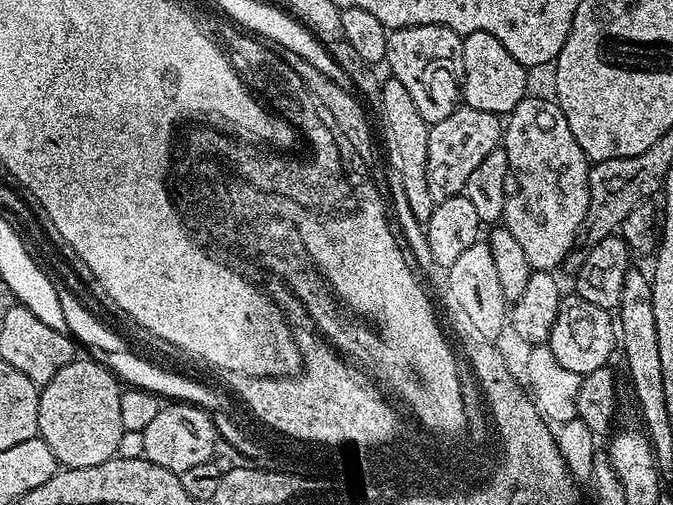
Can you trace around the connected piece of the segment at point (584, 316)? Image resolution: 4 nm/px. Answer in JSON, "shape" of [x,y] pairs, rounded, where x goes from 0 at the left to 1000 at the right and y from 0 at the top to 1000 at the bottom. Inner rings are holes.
{"shape":[[[854,582],[840,584],[832,596],[829,630],[817,653],[813,679],[832,725],[871,747],[905,719],[909,695],[918,689],[918,642],[911,620],[895,606],[881,606],[871,590]]]}

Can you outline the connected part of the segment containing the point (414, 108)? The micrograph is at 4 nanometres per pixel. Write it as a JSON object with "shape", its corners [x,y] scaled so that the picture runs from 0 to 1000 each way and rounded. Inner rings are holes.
{"shape":[[[577,154],[566,164],[562,212],[566,246],[565,253],[562,250],[562,265],[571,273],[571,301],[577,307],[579,341],[596,354],[611,422],[626,446],[634,446],[643,408],[634,360],[634,277],[639,248],[627,234],[627,226],[621,226],[621,208],[615,204],[615,194],[609,194],[603,170],[597,170],[597,162],[590,158]]]}

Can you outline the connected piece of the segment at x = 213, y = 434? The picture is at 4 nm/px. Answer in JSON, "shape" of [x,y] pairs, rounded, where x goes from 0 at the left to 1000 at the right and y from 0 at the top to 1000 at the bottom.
{"shape":[[[250,796],[238,806],[235,822],[211,855],[212,905],[229,915],[229,923],[241,923],[264,939],[270,931],[314,911],[322,865],[321,834],[308,814],[287,800]]]}

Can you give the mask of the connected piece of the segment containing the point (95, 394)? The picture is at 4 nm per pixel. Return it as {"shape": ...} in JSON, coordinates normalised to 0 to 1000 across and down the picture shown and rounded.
{"shape":[[[114,709],[105,713],[74,756],[59,768],[59,802],[56,804],[56,857],[58,869],[80,891],[85,921],[95,927],[126,927],[146,923],[152,915],[166,909],[175,891],[175,875],[186,855],[181,844],[181,826],[175,806],[181,760],[172,745],[166,743],[153,723],[135,709]]]}

